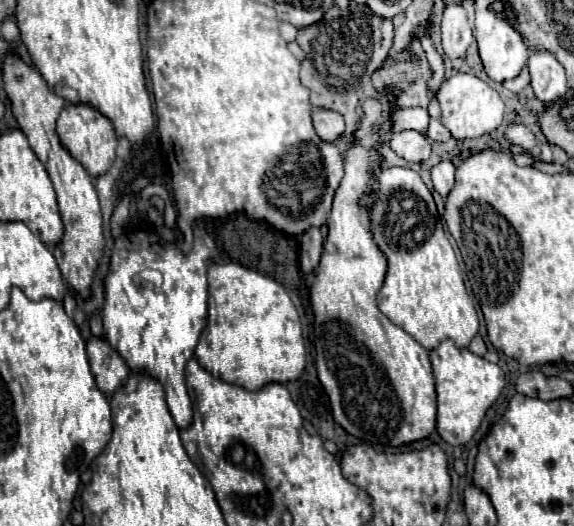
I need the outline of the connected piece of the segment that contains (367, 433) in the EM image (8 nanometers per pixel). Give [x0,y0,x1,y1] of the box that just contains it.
[309,90,437,446]

